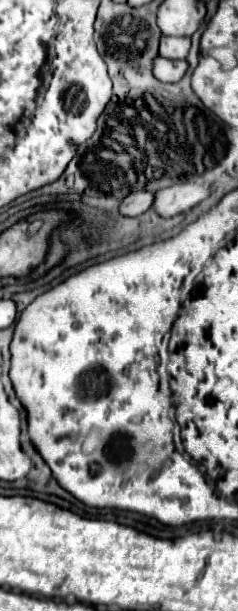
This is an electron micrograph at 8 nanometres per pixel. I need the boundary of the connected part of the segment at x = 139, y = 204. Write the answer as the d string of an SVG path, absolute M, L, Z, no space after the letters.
M140 190L140 192L132 192L124 198L124 202L120 204L120 214L124 216L140 216L144 214L148 208L152 208L154 202L154 194L150 190Z

